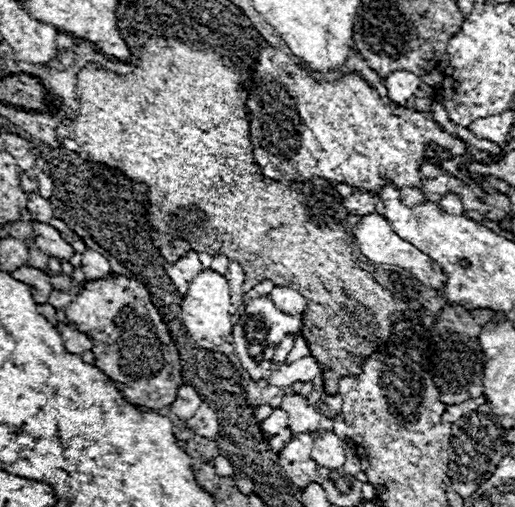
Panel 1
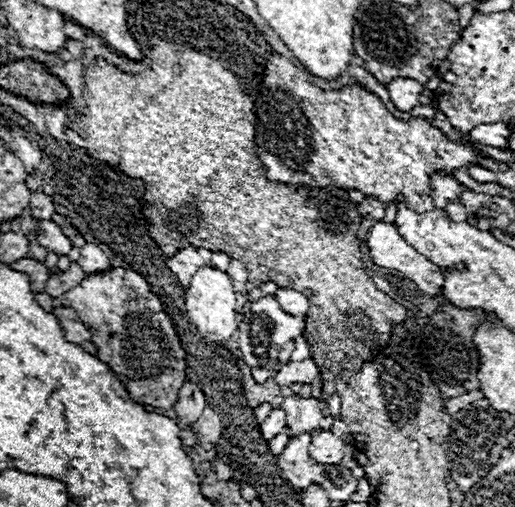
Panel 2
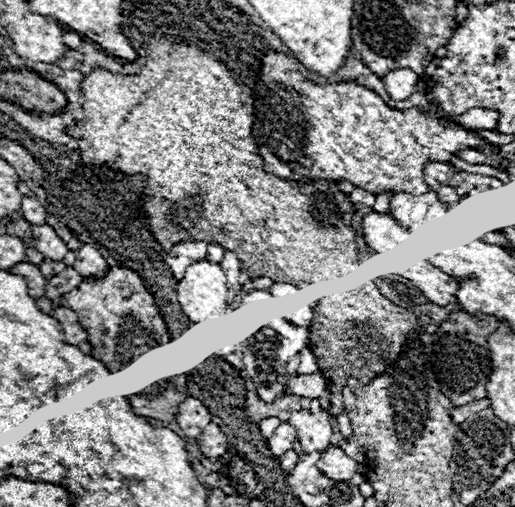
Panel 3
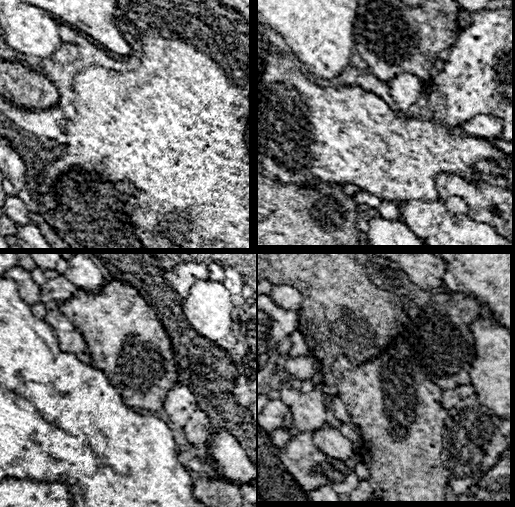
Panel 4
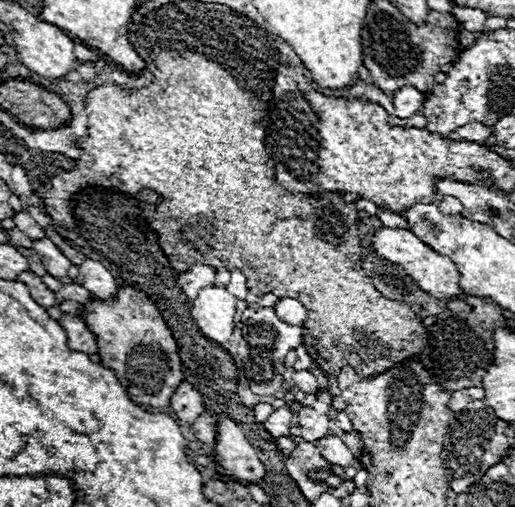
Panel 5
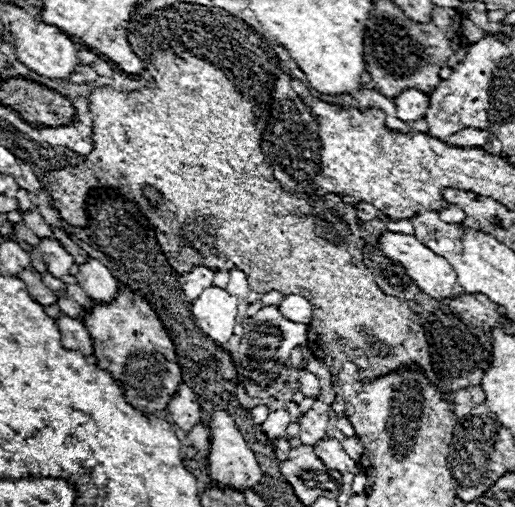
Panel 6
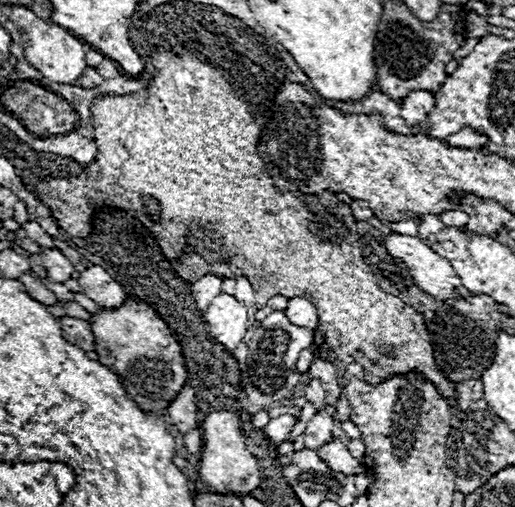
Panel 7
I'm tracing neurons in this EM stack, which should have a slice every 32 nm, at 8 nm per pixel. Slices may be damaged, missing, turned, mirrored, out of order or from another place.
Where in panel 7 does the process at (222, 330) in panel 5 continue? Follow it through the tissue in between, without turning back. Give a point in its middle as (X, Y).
(228, 320)

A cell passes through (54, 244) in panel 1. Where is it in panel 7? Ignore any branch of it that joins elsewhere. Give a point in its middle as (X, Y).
(58, 266)

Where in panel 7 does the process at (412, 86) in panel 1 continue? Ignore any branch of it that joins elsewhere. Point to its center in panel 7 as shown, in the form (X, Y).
(418, 108)

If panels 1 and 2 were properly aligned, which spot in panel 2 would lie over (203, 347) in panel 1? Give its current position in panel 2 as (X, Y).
(208, 342)

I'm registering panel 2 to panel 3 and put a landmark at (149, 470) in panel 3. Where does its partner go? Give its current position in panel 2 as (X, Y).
(146, 461)

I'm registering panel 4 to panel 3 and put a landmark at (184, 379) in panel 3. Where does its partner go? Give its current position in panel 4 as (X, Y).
(175, 366)

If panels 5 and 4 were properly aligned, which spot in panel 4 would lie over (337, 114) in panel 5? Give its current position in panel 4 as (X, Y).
(333, 108)

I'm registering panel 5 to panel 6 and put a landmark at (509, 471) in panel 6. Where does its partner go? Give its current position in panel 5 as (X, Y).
(502, 463)

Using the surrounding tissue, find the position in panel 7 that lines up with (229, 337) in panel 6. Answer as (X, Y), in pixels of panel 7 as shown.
(237, 342)

